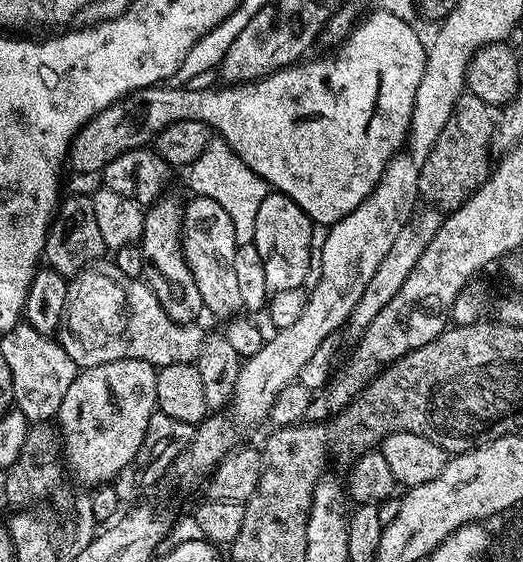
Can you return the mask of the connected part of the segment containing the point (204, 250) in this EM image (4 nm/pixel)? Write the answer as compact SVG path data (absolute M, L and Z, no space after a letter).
M197 196L191 197L191 202L185 203L182 211L182 251L188 260L188 268L192 268L192 276L196 280L196 288L200 288L202 305L207 311L210 310L221 320L229 320L243 313L242 301L240 300L240 288L236 281L236 248L238 241L232 228L232 220L228 212L216 204L216 200L208 200Z

